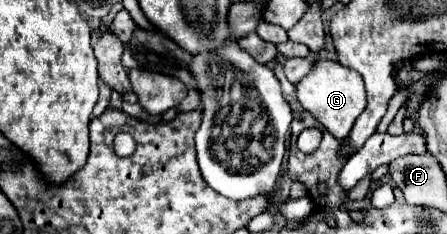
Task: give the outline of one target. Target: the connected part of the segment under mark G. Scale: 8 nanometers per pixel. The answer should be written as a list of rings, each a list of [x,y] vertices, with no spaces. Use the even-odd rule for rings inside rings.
[[[328,59],[316,61],[310,73],[302,77],[300,83],[296,83],[296,97],[300,105],[314,119],[318,119],[336,139],[346,139],[358,115],[366,109],[366,89],[362,77],[356,71],[340,65],[338,61],[328,61]]]

